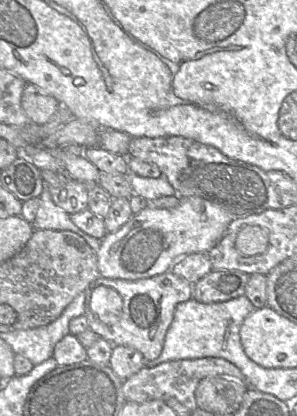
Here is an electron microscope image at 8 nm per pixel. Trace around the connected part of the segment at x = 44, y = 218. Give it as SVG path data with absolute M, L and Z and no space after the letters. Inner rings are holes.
M44 184L44 188L39 197L40 206L37 210L34 221L31 226L35 230L55 230L72 231L82 237L90 248L97 253L100 248L101 240L91 237L80 230L70 219L70 215L57 207L51 198L49 186Z

